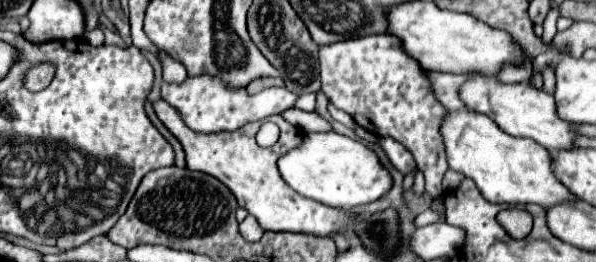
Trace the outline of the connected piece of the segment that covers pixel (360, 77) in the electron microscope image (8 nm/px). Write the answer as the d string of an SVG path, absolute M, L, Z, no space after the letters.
M376 34L322 46L320 76L322 92L336 108L348 112L356 124L368 132L390 136L404 144L424 172L426 190L434 198L442 194L442 176L448 170L448 162L440 128L448 110L434 96L430 72L406 54L400 38L392 34Z

